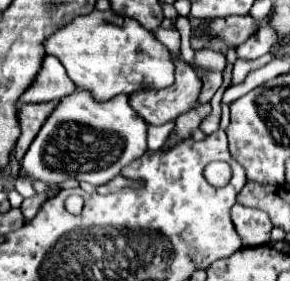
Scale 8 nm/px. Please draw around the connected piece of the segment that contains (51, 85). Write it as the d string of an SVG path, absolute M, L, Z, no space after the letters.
M46 54L42 60L42 68L28 86L28 90L20 96L20 102L56 102L68 94L72 94L76 86L70 82L66 68L60 64L56 56Z

